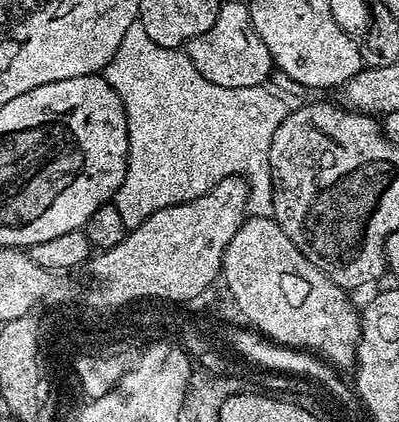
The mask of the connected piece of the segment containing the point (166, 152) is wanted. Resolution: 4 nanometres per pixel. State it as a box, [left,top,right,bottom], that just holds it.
[101,22,289,230]

